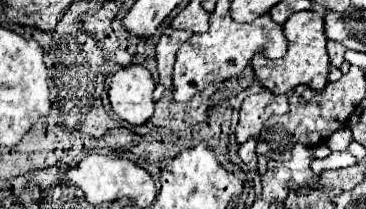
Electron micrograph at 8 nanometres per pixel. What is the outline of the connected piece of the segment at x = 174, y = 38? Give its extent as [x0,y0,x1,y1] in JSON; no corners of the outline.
[155,28,193,88]

